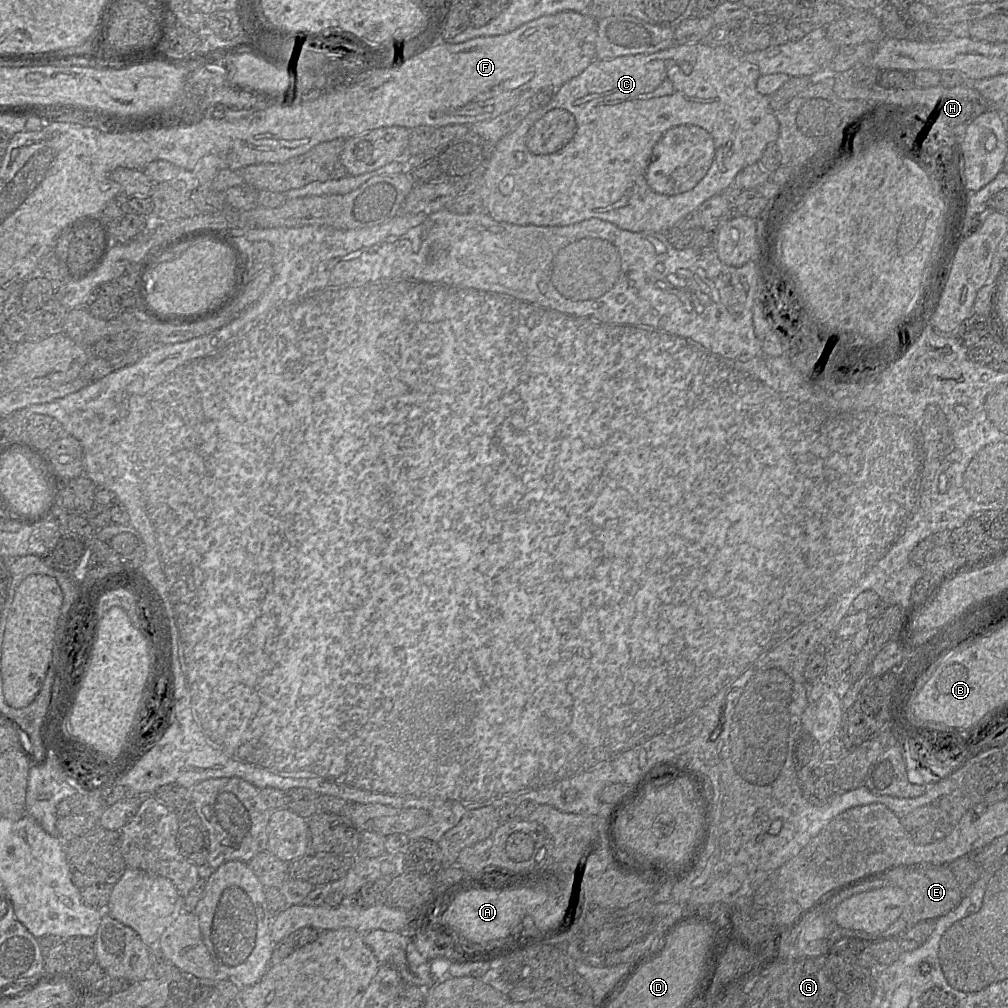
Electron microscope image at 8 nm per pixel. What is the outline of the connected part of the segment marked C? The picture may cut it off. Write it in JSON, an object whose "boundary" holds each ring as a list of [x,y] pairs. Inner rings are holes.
{"boundary":[[[704,42],[674,44],[667,49],[651,54],[620,56],[610,60],[596,59],[581,74],[556,89],[554,97],[549,104],[539,109],[532,110],[510,133],[497,142],[489,164],[484,170],[483,175],[481,175],[481,184],[477,191],[480,192],[483,201],[483,211],[495,220],[509,223],[571,223],[586,217],[599,217],[612,221],[618,226],[633,232],[667,232],[674,228],[684,216],[696,210],[703,202],[731,187],[737,174],[745,167],[758,163],[766,147],[777,141],[779,122],[775,112],[770,107],[770,97],[760,94],[756,87],[760,75],[761,73],[758,67],[746,61],[735,47],[710,46]]]}

